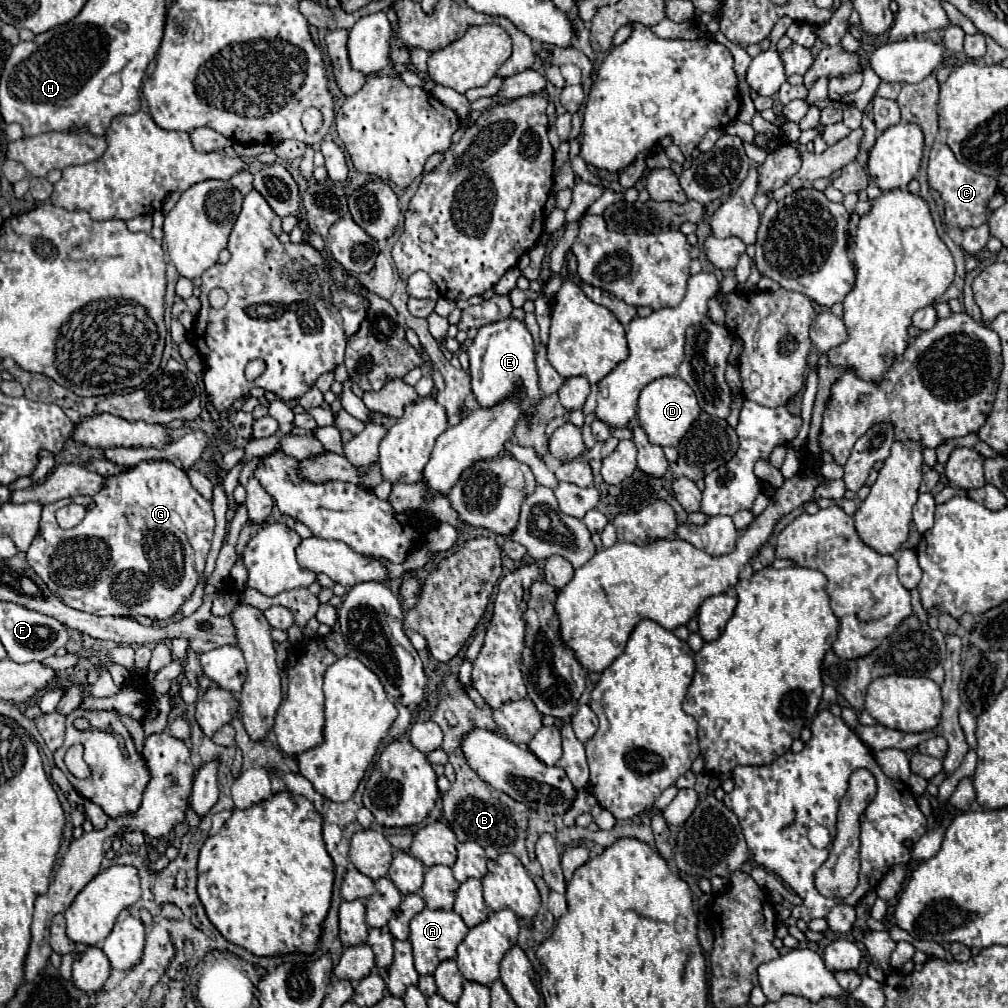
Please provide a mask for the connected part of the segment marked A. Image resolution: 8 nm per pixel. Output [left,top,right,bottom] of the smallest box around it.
[410,908,468,974]

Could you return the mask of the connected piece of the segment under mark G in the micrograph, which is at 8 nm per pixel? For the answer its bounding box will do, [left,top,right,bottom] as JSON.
[26,460,214,620]

